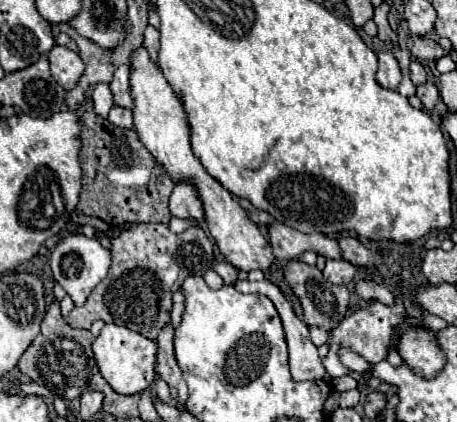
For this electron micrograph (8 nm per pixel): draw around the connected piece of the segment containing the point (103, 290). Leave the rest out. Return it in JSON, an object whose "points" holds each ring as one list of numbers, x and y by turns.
{"points":[[131,223,129,229,111,239,109,251,111,267,107,279,91,291,83,307,75,307,69,313,67,323,77,329,89,329,93,321,101,319,109,323,111,317,111,323,137,331,151,341,157,341,159,329,169,323,167,315,173,307,171,297,181,287,183,279,189,275,205,275,215,259,213,243,201,227,189,227,177,235,163,223]]}

